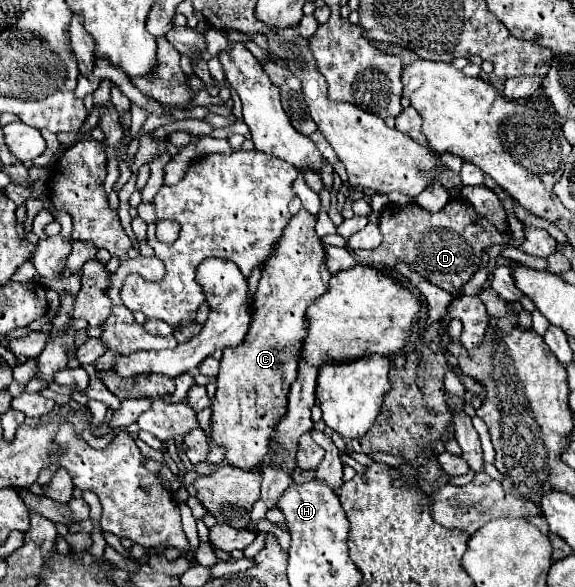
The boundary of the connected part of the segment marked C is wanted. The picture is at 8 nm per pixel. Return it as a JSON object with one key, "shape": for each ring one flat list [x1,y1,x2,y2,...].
{"shape":[[300,209,300,213,294,215,284,227,282,237,276,241,262,269,262,279,254,295,254,315,250,331,240,345,224,349,224,357,220,361,220,373,216,377,218,387,212,399,212,441,226,451,224,459,228,461,228,465,244,471,254,471,268,455,270,437,280,419,286,415,288,391,298,373,298,351,302,339,306,337,306,309,312,301,328,291,330,271,324,265,324,247,314,231,314,225,316,217,308,217,308,213]]}

